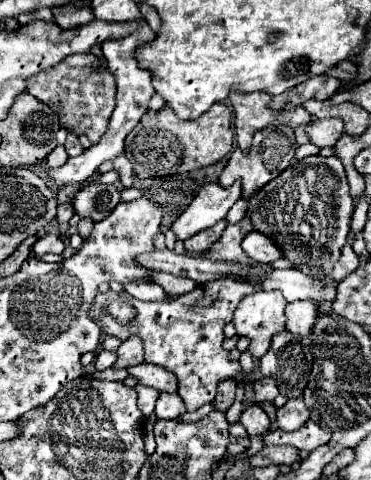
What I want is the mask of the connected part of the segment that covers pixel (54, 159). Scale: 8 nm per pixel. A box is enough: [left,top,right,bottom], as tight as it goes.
[46,146,70,168]

